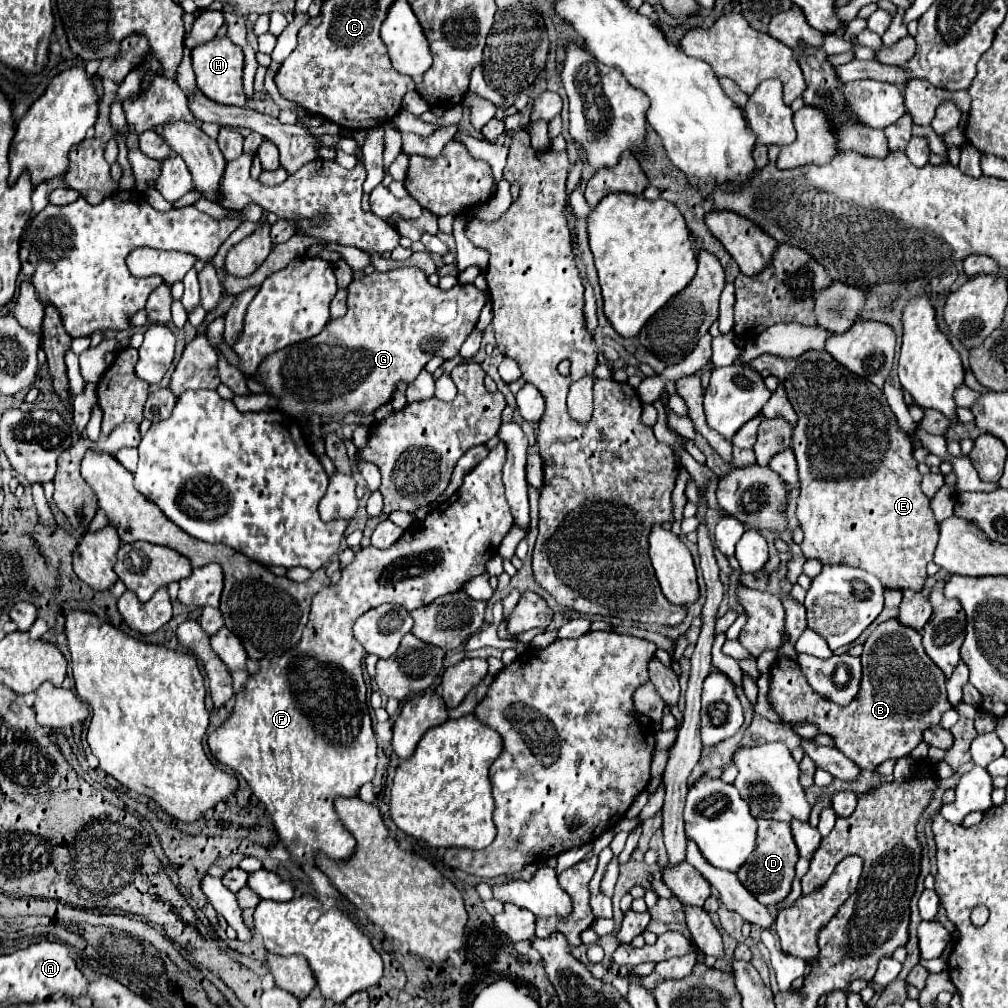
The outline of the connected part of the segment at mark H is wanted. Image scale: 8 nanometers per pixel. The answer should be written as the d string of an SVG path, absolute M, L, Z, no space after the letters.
M213 38L211 42L193 48L193 70L197 76L197 88L213 102L219 104L235 104L243 106L247 102L247 96L241 86L243 78L243 54L237 44L233 44L229 38Z

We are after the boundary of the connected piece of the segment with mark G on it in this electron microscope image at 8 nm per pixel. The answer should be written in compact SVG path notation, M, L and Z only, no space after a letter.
M415 267L363 276L361 280L353 280L349 284L347 314L331 320L321 334L269 354L267 368L265 362L257 368L257 382L269 388L269 392L277 398L277 408L293 418L309 418L313 414L331 418L349 412L369 416L391 400L397 382L413 382L433 356L441 356L445 360L457 356L461 344L475 328L479 312L485 304L487 290L479 290L475 284L457 282L451 290L444 291L431 285L426 275Z

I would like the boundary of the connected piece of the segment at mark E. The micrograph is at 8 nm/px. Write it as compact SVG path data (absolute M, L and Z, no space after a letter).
M805 352L799 358L777 358L763 354L745 366L761 372L769 368L781 380L799 422L793 428L791 448L799 466L801 496L797 518L805 532L801 552L807 560L841 564L875 574L885 588L921 590L927 580L925 566L937 546L937 520L929 508L929 498L921 490L921 474L913 460L911 438L897 426L883 390L841 366L827 352Z

